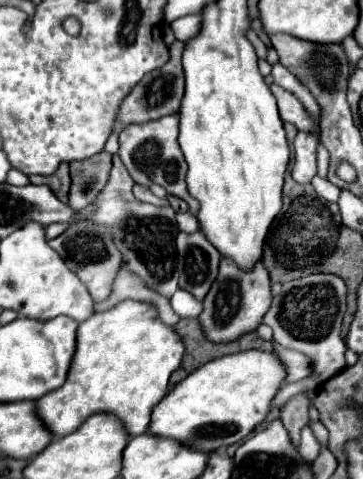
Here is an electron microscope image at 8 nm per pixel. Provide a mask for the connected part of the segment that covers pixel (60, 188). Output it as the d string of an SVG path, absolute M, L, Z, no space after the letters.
M62 163L54 175L48 175L48 177L32 175L30 181L32 181L32 183L40 183L40 185L48 185L48 187L54 191L54 195L56 195L62 203L66 203L66 195L68 195L68 189L70 189L68 163Z

